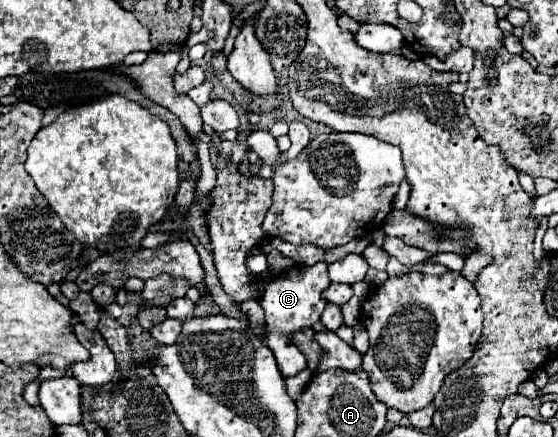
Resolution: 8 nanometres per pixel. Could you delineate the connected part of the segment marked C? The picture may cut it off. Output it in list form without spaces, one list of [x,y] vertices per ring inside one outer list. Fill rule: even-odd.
[[[315,263],[311,267],[295,265],[295,267],[291,267],[291,271],[285,271],[283,275],[275,277],[265,287],[261,307],[265,311],[265,321],[267,321],[267,345],[275,353],[275,359],[277,359],[277,365],[279,365],[283,377],[293,377],[307,367],[305,355],[291,343],[289,335],[319,321],[319,317],[327,305],[327,301],[321,297],[321,293],[329,287],[329,283],[331,281],[327,275],[327,263]]]

